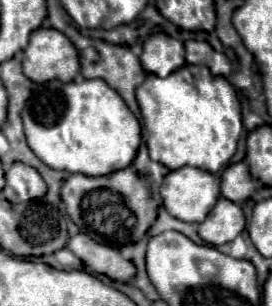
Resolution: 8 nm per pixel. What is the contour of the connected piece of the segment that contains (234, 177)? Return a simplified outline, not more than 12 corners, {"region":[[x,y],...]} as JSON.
{"region":[[245,162],[229,164],[221,196],[231,202],[251,198],[255,186]]}

